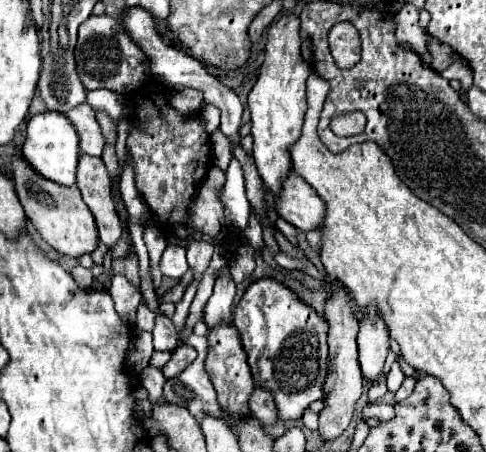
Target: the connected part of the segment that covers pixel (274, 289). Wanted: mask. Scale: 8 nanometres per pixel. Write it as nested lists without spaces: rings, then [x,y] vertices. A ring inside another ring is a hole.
[[[273,278],[255,280],[233,310],[233,324],[241,334],[255,386],[271,390],[279,408],[279,420],[297,420],[313,402],[323,398],[329,358],[327,326],[291,288]]]

